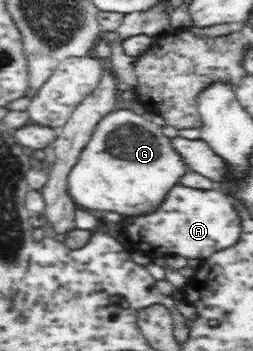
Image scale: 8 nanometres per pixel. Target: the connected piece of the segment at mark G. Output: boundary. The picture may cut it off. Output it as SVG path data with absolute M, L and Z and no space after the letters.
M115 108L100 117L87 143L80 149L78 161L67 174L66 192L76 206L95 214L115 211L129 217L154 210L167 190L177 184L179 176L186 171L181 156L173 149L170 139L163 135L162 127L152 123L148 116L139 116L129 109Z

